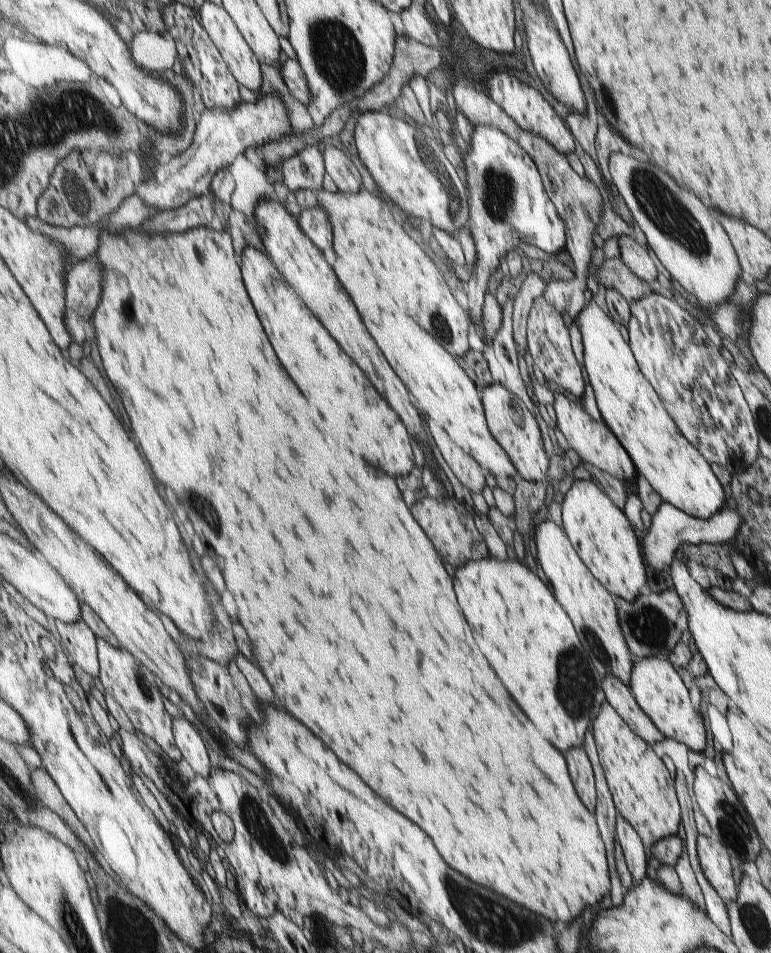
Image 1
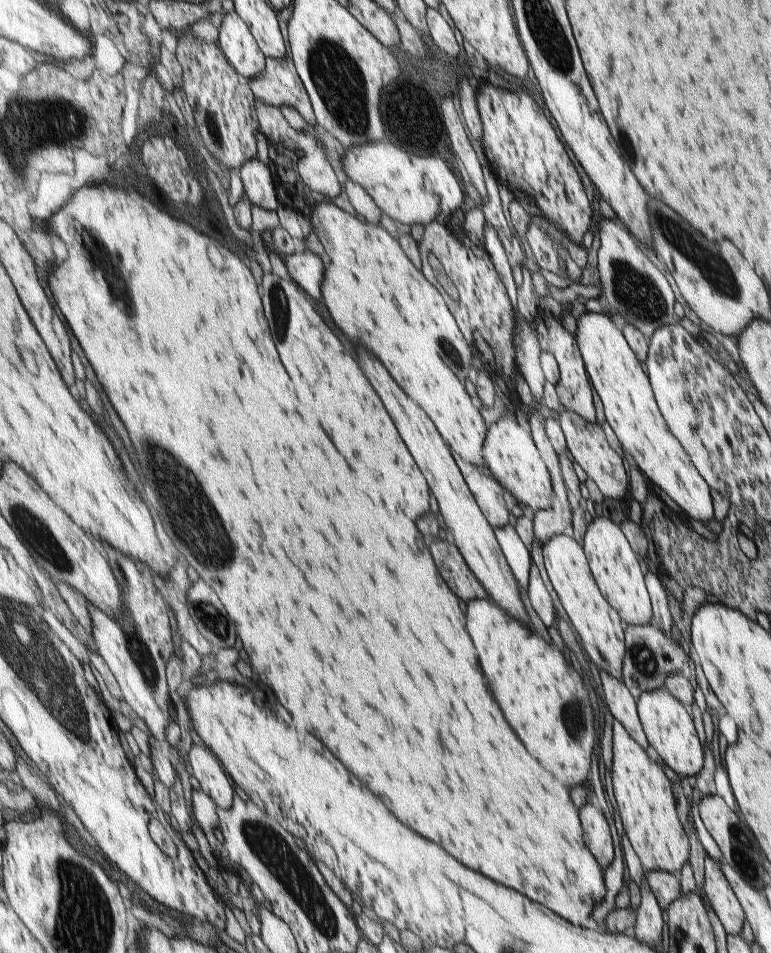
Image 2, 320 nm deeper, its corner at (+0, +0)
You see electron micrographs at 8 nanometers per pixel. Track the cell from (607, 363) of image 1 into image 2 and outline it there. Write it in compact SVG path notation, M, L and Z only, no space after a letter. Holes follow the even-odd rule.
M584 312L576 319L573 337L581 358L584 358L585 370L593 383L593 390L602 402L605 420L645 479L664 490L685 514L689 514L689 518L697 522L711 520L711 525L714 525L715 518L719 516L715 492L699 476L689 457L667 428L657 408L645 362L639 362L625 342L622 327L619 321L601 313Z

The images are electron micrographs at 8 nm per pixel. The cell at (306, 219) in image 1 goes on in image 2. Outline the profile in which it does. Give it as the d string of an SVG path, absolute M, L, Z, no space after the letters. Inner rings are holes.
M300 244L299 252L285 256L285 265L287 266L287 271L291 276L291 279L297 283L297 286L303 289L311 299L314 301L324 300L324 294L321 290L321 285L323 282L324 275L324 260L317 256L313 251L307 251L305 248L301 248Z

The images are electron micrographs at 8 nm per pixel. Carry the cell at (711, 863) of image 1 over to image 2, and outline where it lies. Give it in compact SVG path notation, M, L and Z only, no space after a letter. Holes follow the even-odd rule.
M707 854L704 860L702 894L726 934L739 935L739 930L743 926L742 906L739 906L740 901L735 898L736 894L724 877L718 862L708 857Z

